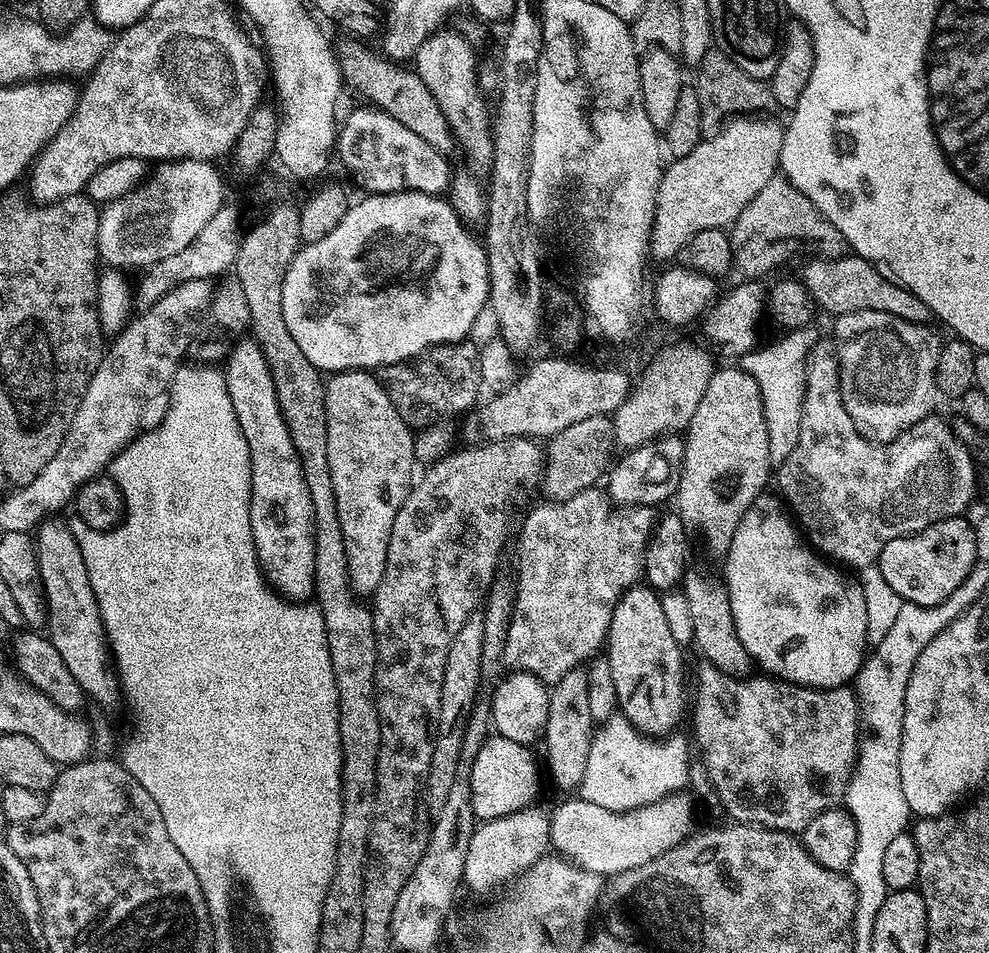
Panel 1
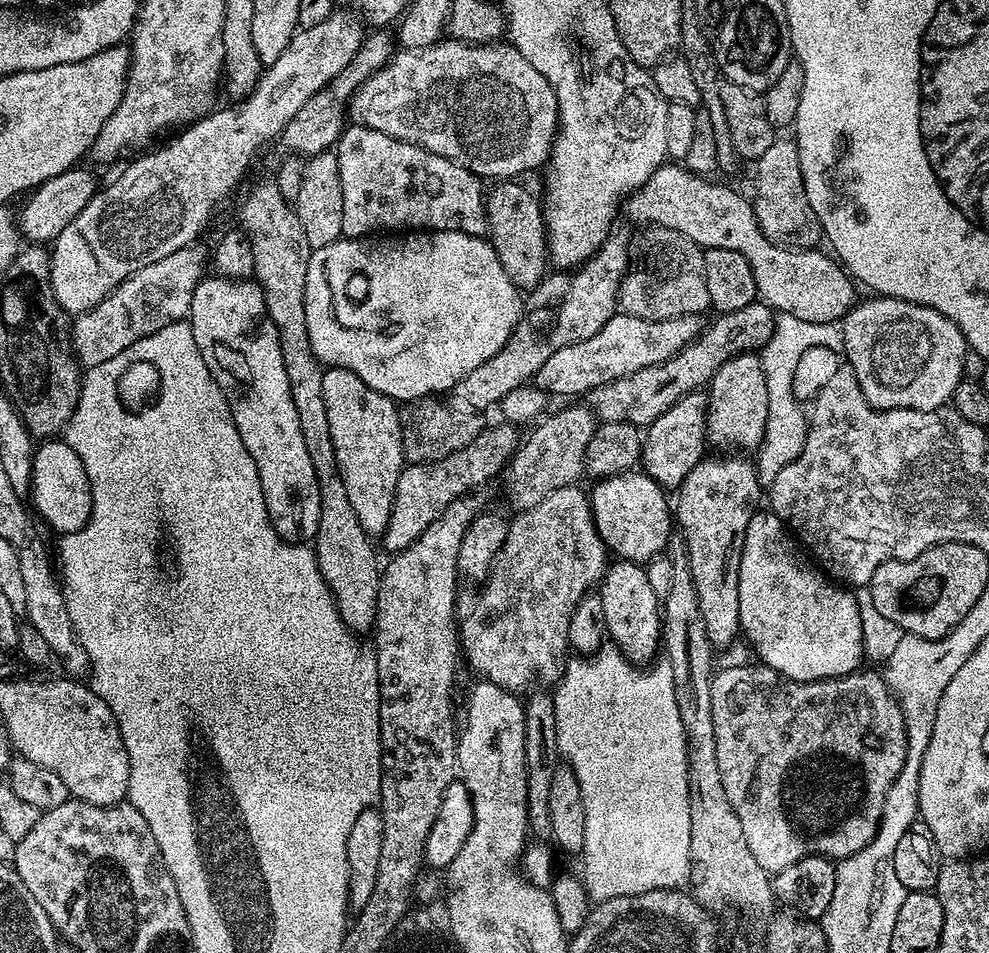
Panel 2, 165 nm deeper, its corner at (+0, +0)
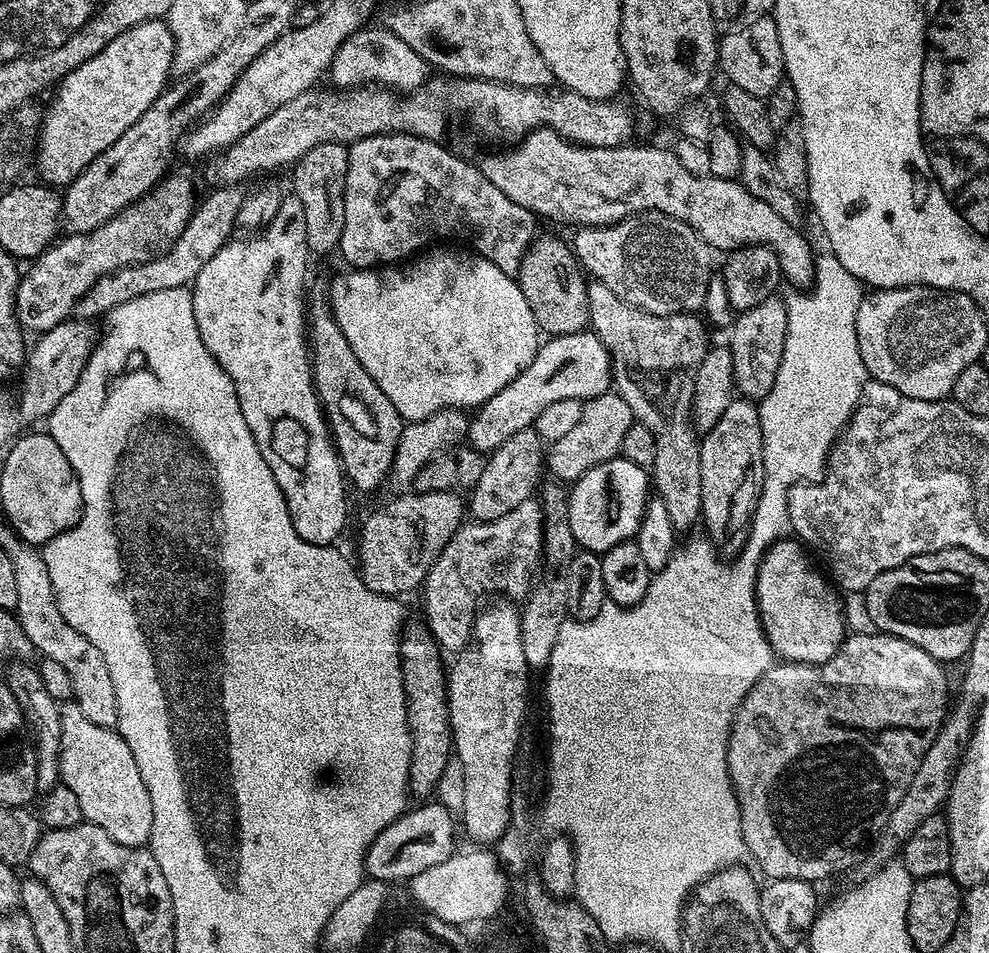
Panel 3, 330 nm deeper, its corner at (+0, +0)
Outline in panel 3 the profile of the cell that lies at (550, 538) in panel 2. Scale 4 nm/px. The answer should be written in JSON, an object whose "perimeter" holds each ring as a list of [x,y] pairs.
{"perimeter":[[[536,498],[521,502],[515,510],[510,510],[510,514],[502,514],[502,518],[461,524],[450,542],[446,542],[444,549],[437,554],[422,585],[424,616],[428,619],[426,628],[432,633],[432,639],[445,653],[456,654],[467,648],[474,636],[478,609],[485,603],[484,596],[507,598],[512,602],[523,601],[532,591],[532,575],[539,570],[540,552],[544,551],[544,511],[540,509],[540,501]]]}

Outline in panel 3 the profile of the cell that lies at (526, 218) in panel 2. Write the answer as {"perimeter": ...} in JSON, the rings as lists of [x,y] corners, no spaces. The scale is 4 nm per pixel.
{"perimeter":[[[537,235],[520,263],[518,283],[541,333],[549,337],[565,336],[589,327],[588,280],[575,251],[569,245],[567,248],[558,237]]]}

